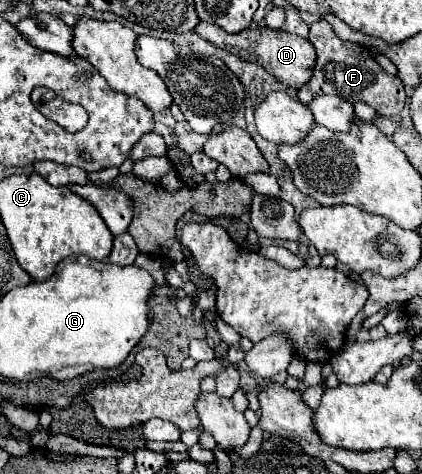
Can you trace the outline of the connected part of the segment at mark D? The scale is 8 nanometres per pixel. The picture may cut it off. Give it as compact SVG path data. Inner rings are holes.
M200 21L194 29L200 37L208 39L210 43L240 55L244 59L256 61L260 63L266 71L270 71L270 75L274 75L284 87L292 87L292 89L300 89L308 79L312 79L312 71L314 71L314 63L316 63L316 51L312 47L312 43L308 39L302 39L298 35L292 35L288 31L282 29L244 29L242 33L226 33L224 29L220 29L218 25L212 23L204 23Z

